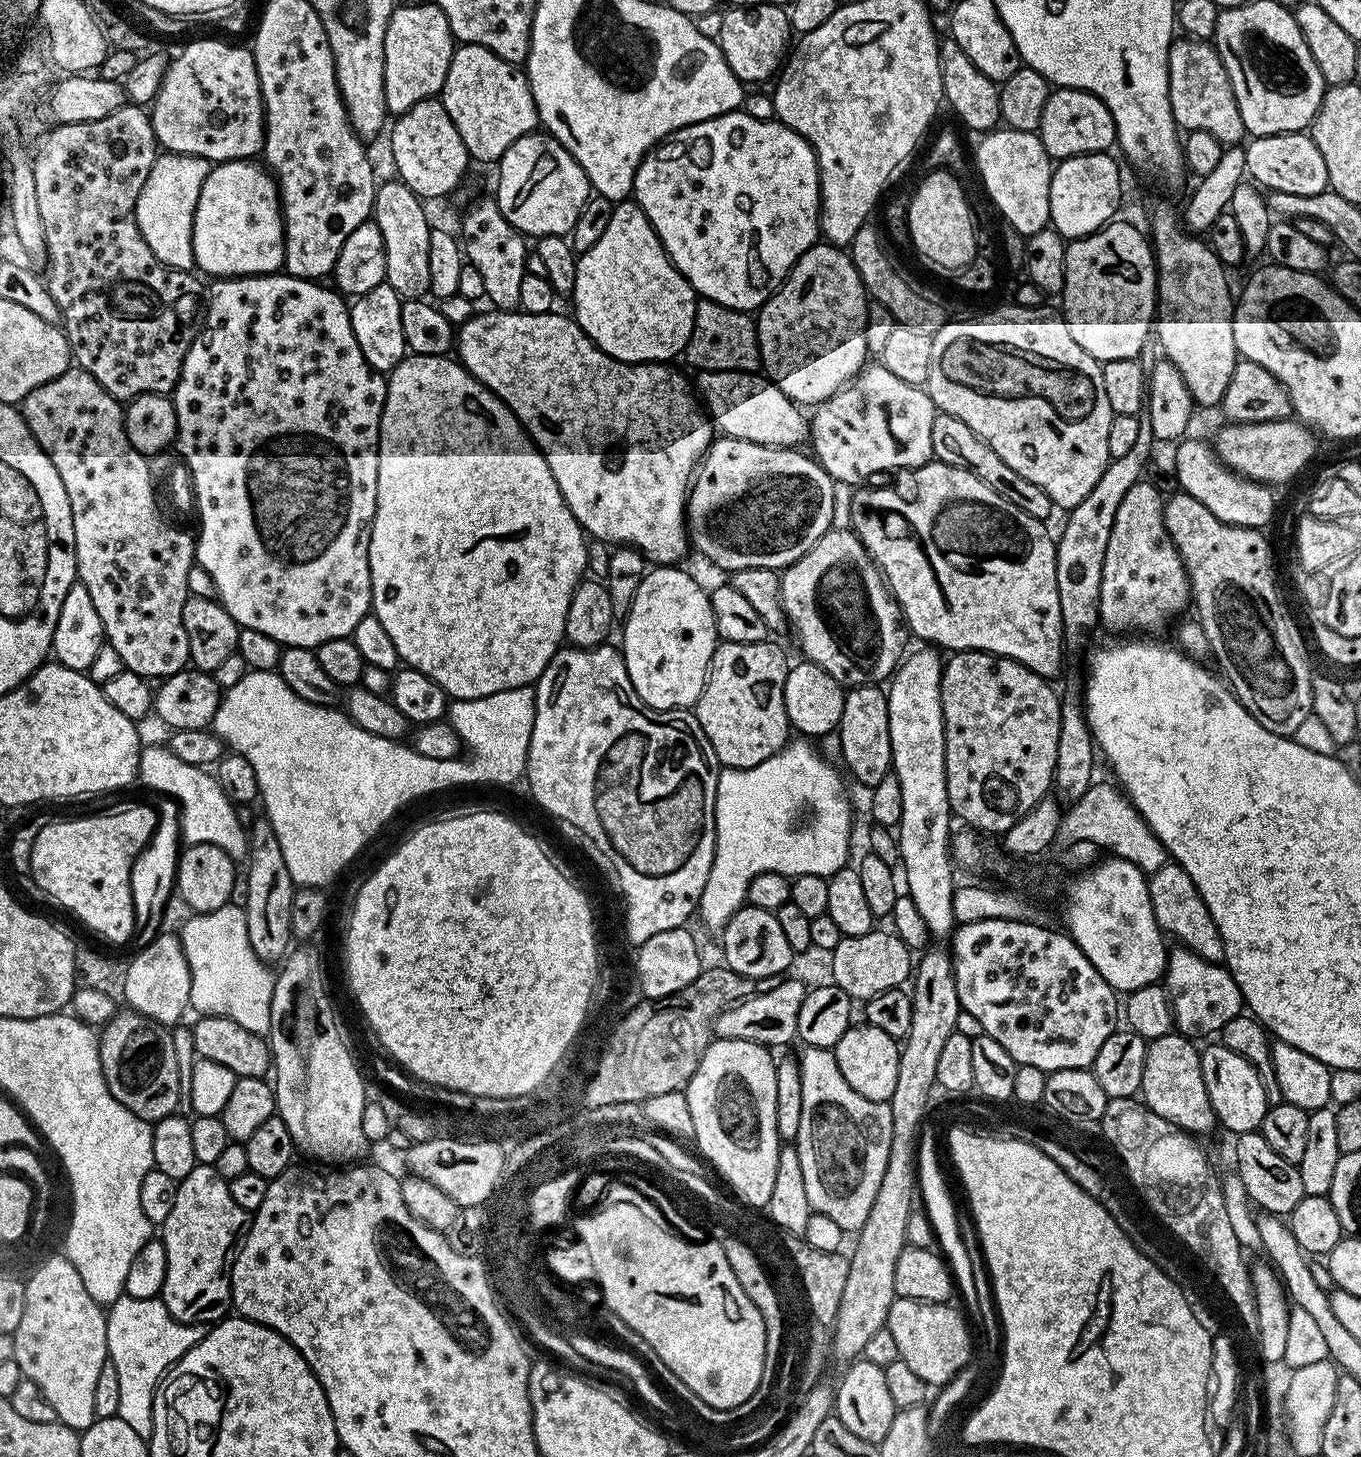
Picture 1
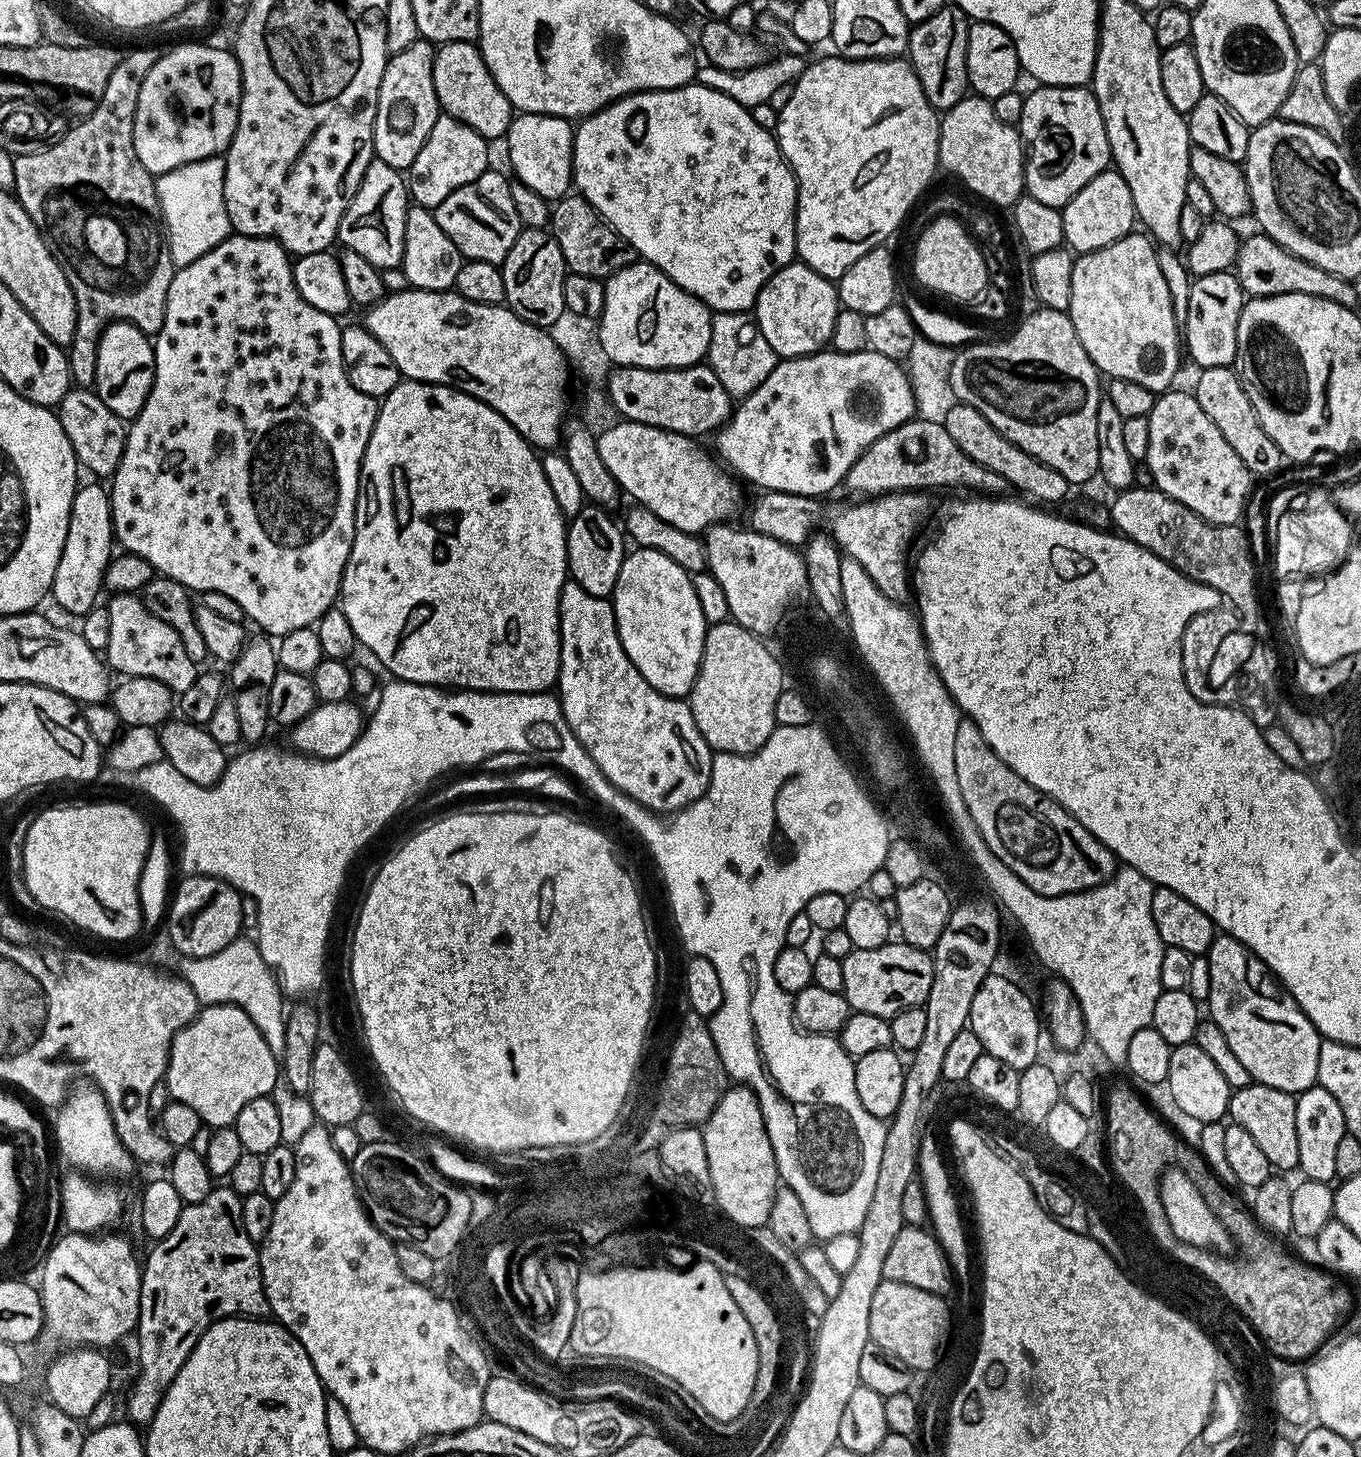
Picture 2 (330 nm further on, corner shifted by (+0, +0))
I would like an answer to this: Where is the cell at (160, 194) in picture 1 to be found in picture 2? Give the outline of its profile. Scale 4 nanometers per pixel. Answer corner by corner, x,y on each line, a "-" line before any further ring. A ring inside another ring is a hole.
211,156
193,164
182,164
155,177
156,193
160,199
162,228
172,263
183,266
202,258
230,234
226,202
224,201
224,156

